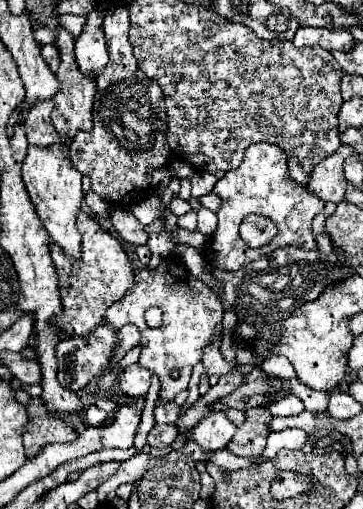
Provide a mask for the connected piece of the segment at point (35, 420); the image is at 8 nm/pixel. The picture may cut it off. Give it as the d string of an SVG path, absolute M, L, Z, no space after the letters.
M31 397L25 407L29 413L29 423L27 423L27 429L23 429L25 433L23 443L25 443L25 451L27 451L29 460L34 459L41 451L41 447L47 443L73 441L77 437L77 433L71 427L67 427L65 421L61 421L55 415L49 417L49 413L45 411L43 399Z

